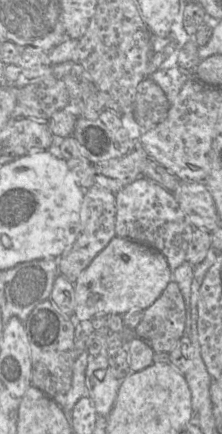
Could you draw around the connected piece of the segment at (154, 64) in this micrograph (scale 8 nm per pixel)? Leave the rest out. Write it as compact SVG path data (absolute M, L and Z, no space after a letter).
M179 18L173 24L168 39L154 39L153 54L146 69L146 77L150 77L157 70L178 67L178 53L190 38L191 36L186 33L184 25Z

